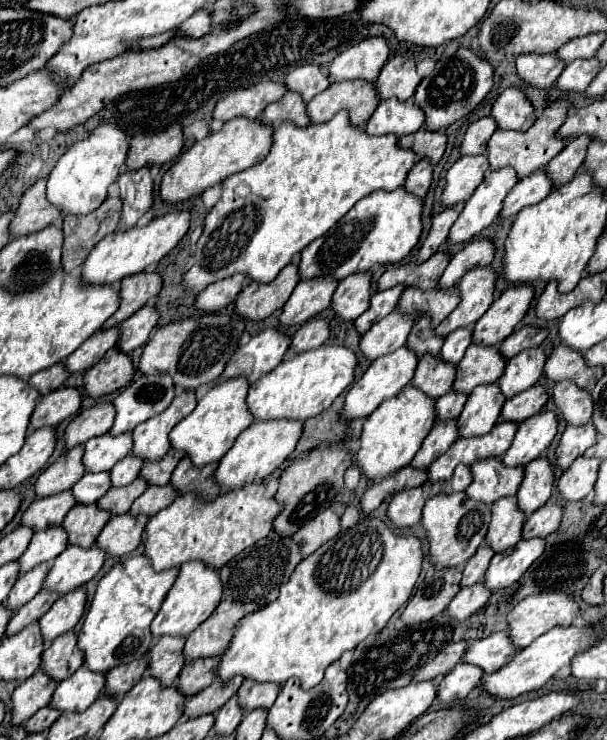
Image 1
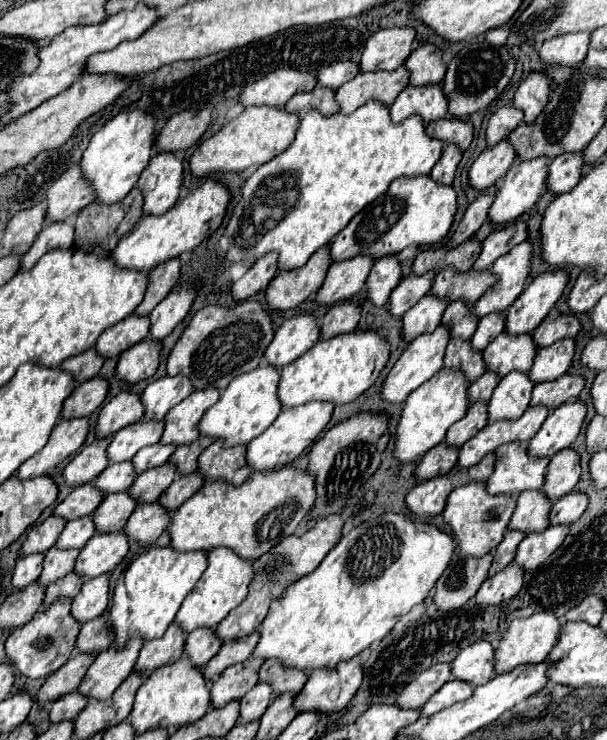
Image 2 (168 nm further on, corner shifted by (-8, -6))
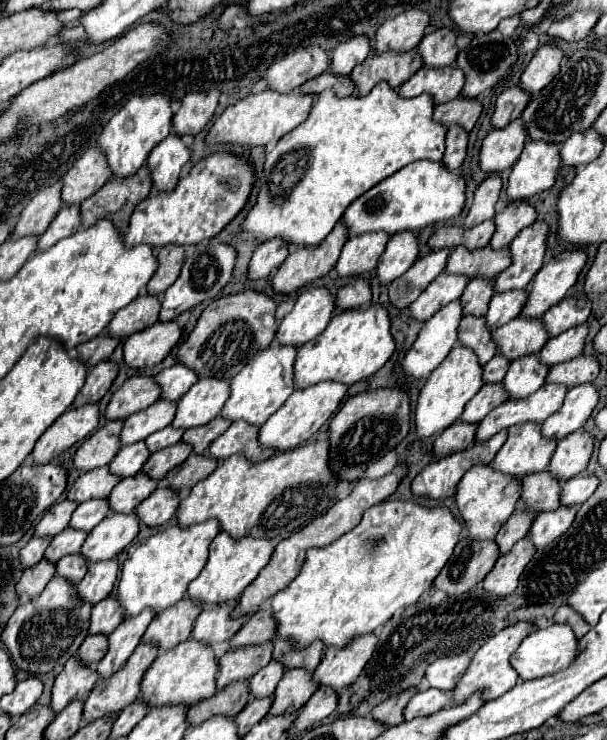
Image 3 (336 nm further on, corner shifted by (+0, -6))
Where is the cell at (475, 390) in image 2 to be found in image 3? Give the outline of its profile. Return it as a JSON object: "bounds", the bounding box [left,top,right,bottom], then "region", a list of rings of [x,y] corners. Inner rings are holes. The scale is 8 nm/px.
{"bounds":[482,355,510,383],"region":[[[494,355],[494,359],[490,359],[490,363],[486,363],[482,367],[482,381],[484,383],[500,383],[508,371],[508,365],[510,365],[508,359]]]}

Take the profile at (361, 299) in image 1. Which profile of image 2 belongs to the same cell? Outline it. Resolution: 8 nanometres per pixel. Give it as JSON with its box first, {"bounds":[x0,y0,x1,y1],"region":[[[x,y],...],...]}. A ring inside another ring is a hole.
{"bounds":[366,255,402,307],"region":[[[390,255],[390,259],[378,259],[366,281],[368,299],[376,307],[382,307],[388,301],[394,287],[400,283],[400,277],[402,277],[402,267],[396,255]]]}

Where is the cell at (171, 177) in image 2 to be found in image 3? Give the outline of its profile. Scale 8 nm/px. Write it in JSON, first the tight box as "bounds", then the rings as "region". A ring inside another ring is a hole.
{"bounds":[146,135,190,191],"region":[[[168,135],[162,139],[146,159],[146,167],[152,177],[154,191],[174,191],[178,185],[180,169],[188,163],[190,149],[186,147],[184,139],[178,135]]]}

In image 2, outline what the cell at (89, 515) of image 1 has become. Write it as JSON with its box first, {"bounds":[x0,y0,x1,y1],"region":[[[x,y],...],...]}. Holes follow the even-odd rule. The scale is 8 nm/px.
{"bounds":[92,491,138,533],"region":[[[128,491],[110,493],[102,501],[102,505],[92,513],[94,523],[96,523],[96,531],[98,533],[122,531],[128,517],[136,509],[136,505],[138,505],[138,501],[134,501],[134,497],[128,495]]]}

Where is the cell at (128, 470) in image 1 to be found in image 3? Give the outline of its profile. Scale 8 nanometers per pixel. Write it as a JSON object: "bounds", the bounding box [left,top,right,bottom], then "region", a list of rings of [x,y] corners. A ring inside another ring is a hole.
{"bounds":[144,427,184,453],"region":[[[166,427],[166,429],[160,429],[160,431],[152,433],[144,443],[146,443],[146,447],[148,447],[150,453],[156,453],[156,451],[160,451],[160,449],[166,449],[166,447],[178,443],[180,437],[182,437],[182,433],[184,433],[184,431]]]}

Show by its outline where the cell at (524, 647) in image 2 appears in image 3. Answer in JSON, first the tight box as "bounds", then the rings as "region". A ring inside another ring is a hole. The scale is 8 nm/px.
{"bounds":[454,623,536,703],"region":[[[514,623],[502,631],[498,631],[496,635],[492,635],[472,657],[470,667],[466,669],[466,673],[462,675],[458,687],[454,689],[454,703],[460,703],[462,699],[466,699],[466,695],[472,695],[474,691],[482,689],[486,691],[486,695],[490,695],[490,699],[496,699],[500,695],[504,695],[508,689],[512,689],[518,681],[518,673],[510,663],[512,653],[518,649],[518,643],[522,643],[524,637],[528,637],[530,633],[534,633],[536,627],[534,623]]]}

